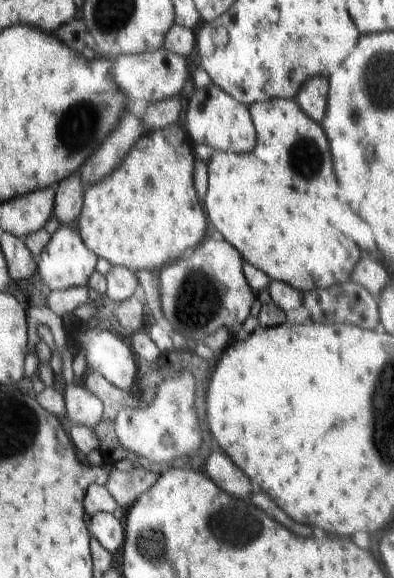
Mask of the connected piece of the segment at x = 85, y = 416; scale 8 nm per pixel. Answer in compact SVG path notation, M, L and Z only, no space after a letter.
M68 382L64 388L65 407L68 420L78 426L95 429L102 420L102 401L94 396L83 384Z

